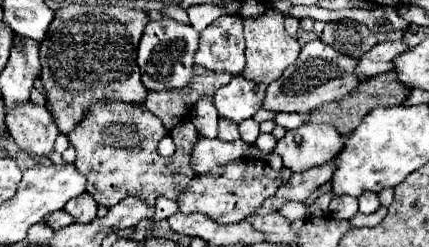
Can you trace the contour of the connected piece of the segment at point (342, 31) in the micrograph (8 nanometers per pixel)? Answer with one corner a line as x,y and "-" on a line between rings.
328,22
320,40
330,44
334,50
340,54
358,58
366,54
372,46
378,42
388,42
388,40
402,40
404,32
386,32
386,34
376,34
366,30
358,22

